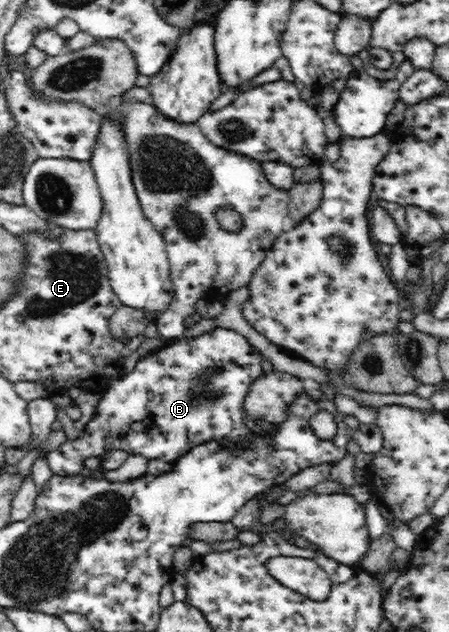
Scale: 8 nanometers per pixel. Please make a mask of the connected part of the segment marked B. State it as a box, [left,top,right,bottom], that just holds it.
[46,326,264,477]

